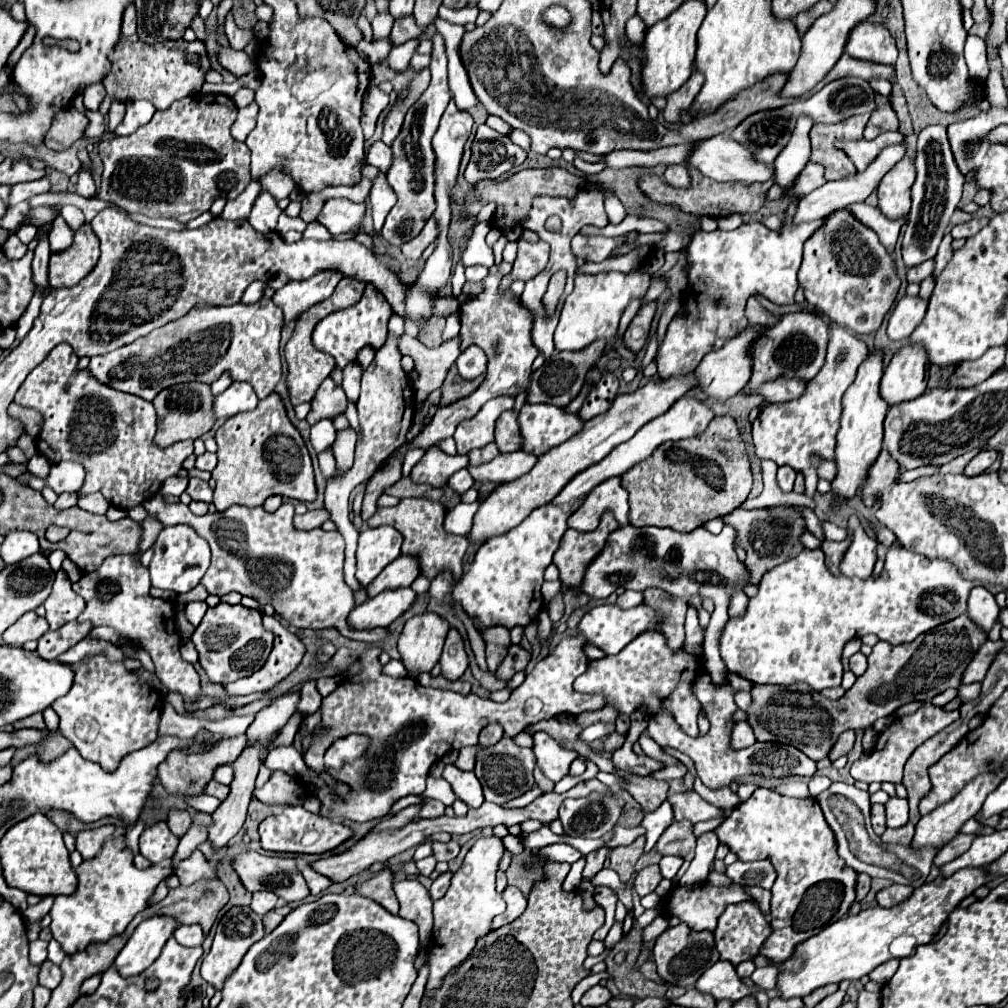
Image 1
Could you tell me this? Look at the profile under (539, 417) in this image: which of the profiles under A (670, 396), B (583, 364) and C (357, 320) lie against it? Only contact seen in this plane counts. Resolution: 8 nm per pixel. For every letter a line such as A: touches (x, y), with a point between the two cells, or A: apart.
A: touches (564, 441)
B: touches (546, 402)
C: apart

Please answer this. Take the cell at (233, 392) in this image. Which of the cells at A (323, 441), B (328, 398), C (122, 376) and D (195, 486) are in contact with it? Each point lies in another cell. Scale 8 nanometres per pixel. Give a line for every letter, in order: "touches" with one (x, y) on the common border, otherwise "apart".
A: apart
B: apart
C: touches (251, 385)
D: apart

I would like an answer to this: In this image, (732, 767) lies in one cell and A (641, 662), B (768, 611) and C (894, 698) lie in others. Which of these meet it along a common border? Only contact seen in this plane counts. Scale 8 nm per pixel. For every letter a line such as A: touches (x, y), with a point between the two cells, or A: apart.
A: touches (676, 722)
B: apart
C: touches (791, 745)

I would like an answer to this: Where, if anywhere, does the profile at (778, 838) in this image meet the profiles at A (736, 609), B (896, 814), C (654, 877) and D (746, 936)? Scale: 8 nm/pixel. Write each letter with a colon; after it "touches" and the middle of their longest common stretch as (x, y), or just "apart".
A: apart
B: apart
C: apart
D: touches (768, 935)

